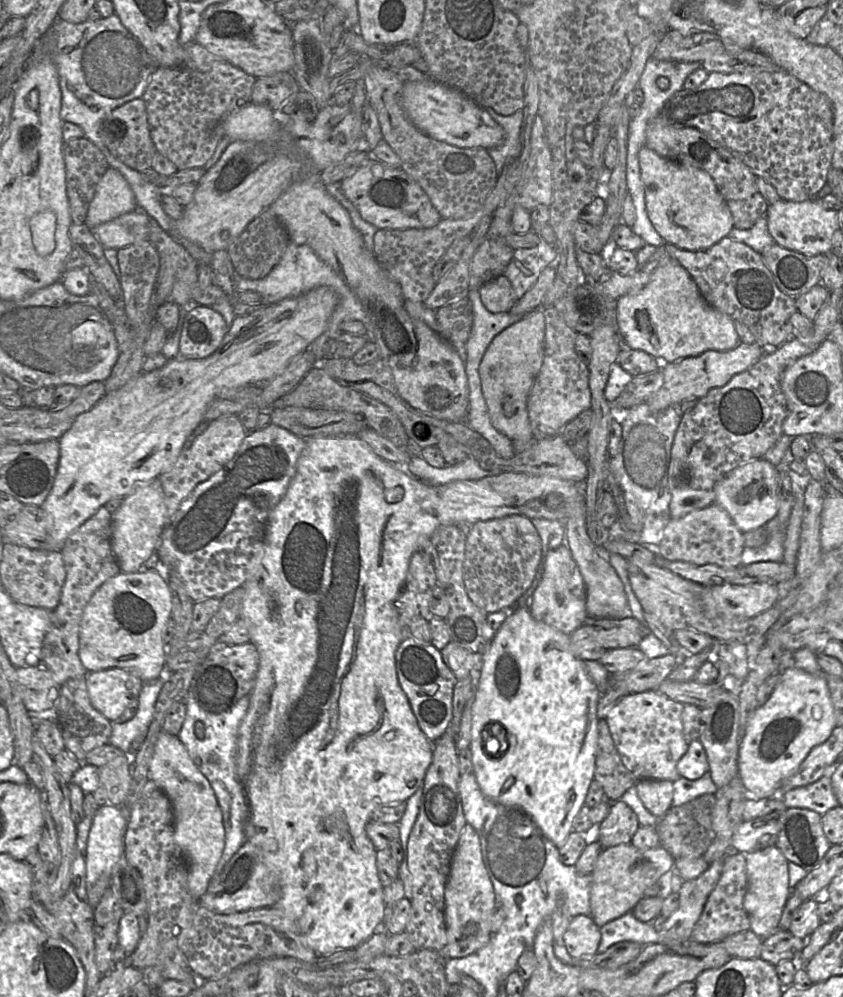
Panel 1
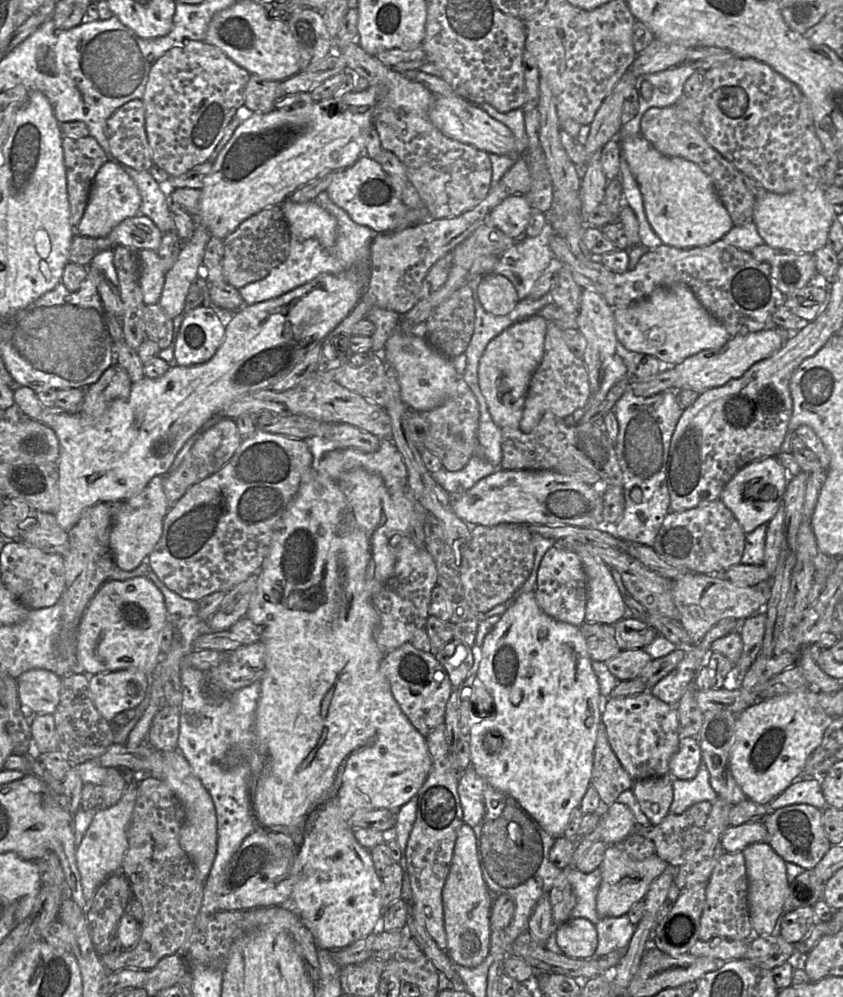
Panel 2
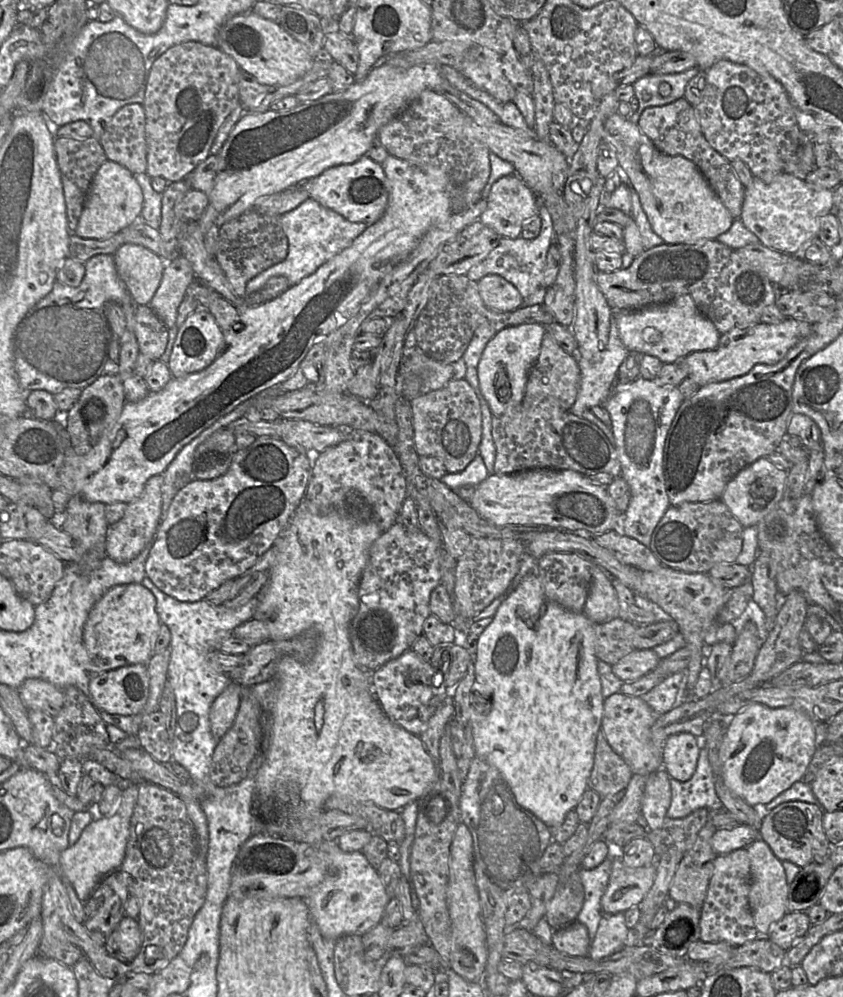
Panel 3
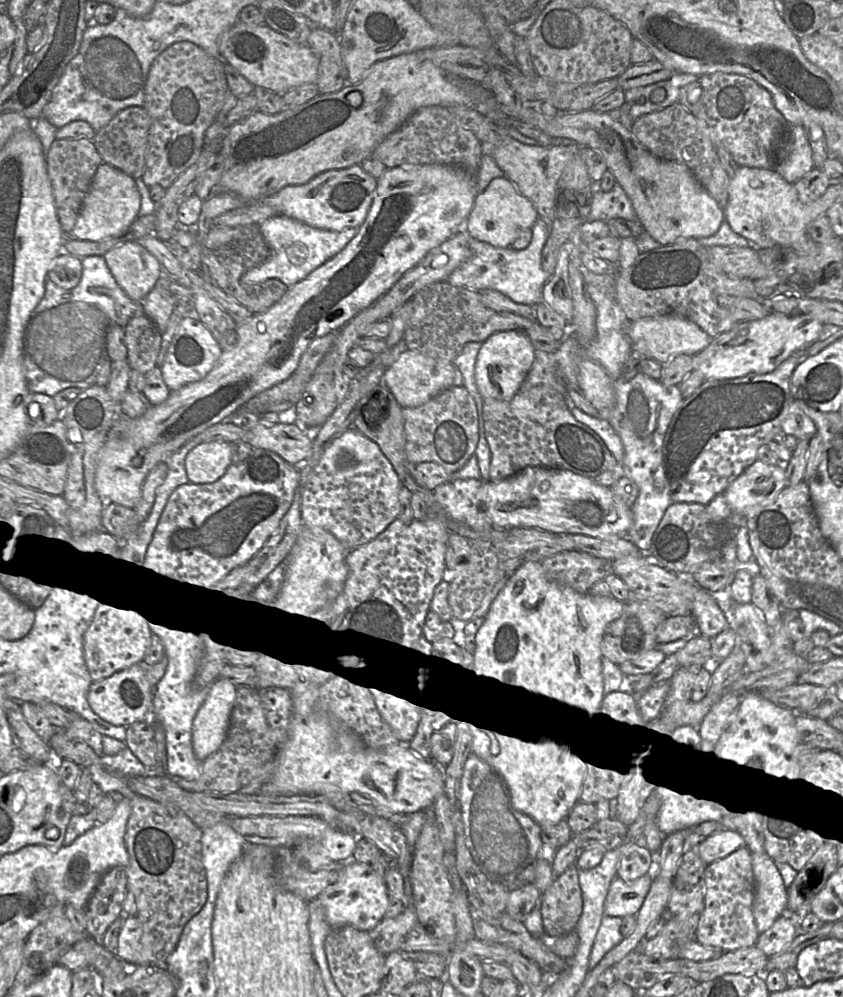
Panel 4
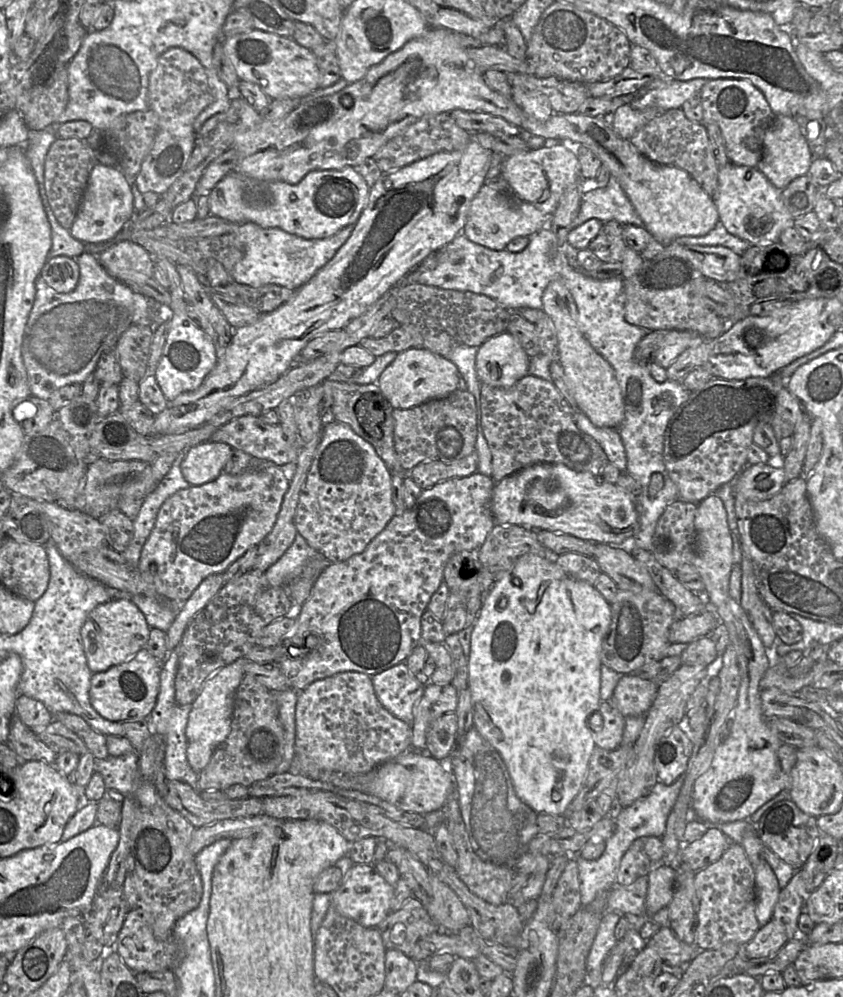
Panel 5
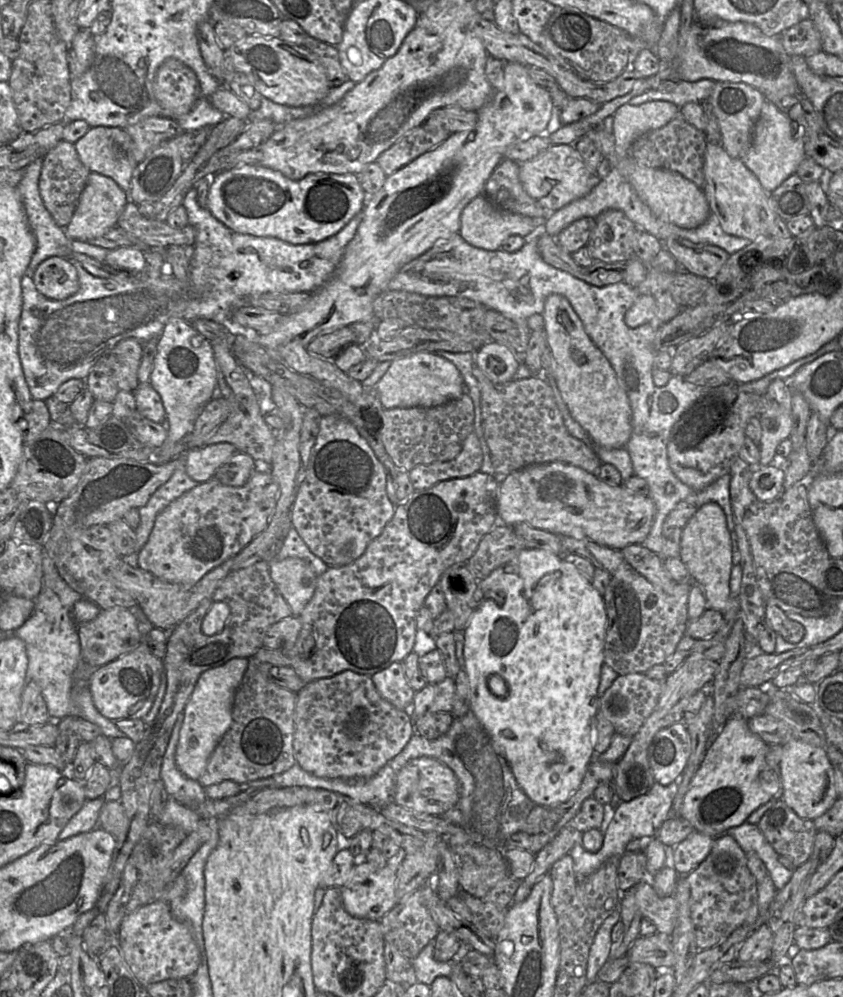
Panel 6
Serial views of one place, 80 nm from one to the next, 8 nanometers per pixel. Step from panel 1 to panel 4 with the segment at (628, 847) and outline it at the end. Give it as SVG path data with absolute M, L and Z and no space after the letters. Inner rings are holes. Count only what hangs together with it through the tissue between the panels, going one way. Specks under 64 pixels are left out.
M647 873L633 881L625 882L616 876L609 888L604 903L604 914L623 918L636 916L650 889L653 873Z

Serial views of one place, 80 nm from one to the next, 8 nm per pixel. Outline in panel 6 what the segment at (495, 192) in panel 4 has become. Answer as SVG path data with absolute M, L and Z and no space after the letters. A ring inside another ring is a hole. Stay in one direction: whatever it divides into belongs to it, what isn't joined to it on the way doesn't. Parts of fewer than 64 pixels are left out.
M483 193L473 198L462 210L458 233L471 246L487 251L496 251L509 236L519 235L530 238L542 231L544 218L512 213L497 208Z

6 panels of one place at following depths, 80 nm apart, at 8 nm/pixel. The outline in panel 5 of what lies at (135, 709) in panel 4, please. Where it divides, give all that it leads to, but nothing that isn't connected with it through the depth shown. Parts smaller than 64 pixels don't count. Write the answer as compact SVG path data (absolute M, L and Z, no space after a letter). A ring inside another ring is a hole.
M144 647L129 660L92 674L90 702L97 713L109 721L124 723L148 718L159 693L160 671L161 661Z

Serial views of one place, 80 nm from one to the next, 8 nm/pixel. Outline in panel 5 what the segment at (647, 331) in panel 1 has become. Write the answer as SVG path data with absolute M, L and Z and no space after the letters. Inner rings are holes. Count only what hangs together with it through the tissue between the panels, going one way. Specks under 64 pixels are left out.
M669 330L653 353L653 362L667 369L689 347L697 346L704 338L686 330Z

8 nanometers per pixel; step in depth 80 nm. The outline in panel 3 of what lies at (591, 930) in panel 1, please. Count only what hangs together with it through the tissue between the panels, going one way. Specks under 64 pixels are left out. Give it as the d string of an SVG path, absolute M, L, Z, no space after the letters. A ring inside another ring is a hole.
M575 921L554 932L552 945L559 952L572 957L587 957L591 942L587 927Z

